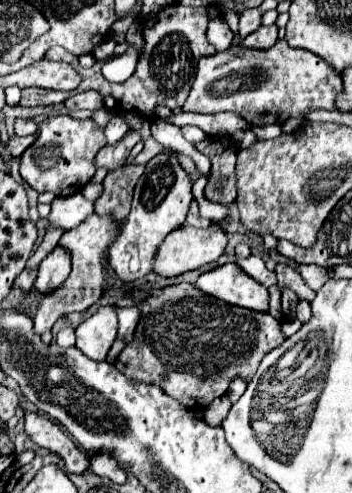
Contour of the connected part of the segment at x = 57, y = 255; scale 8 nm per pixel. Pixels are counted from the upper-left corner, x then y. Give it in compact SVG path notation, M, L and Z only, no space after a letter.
M55 247L39 265L39 275L35 281L35 291L51 293L55 291L71 271L71 257L63 247Z

